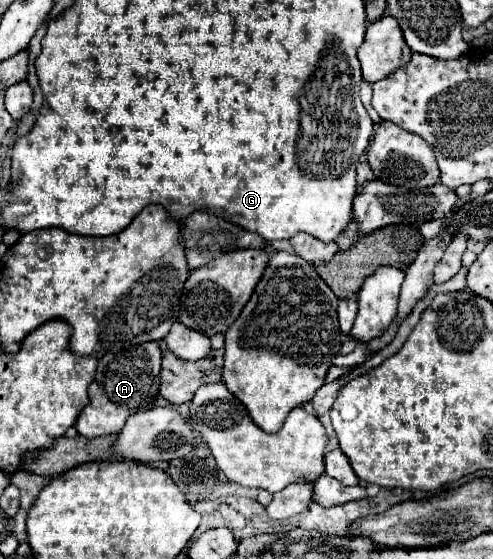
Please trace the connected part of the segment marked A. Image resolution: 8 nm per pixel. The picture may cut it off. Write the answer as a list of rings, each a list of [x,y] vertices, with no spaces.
[[[145,342],[123,352],[107,352],[97,366],[95,380],[89,386],[89,404],[81,410],[75,428],[85,438],[119,434],[127,416],[153,408],[159,398],[159,370],[161,370],[159,342]]]

